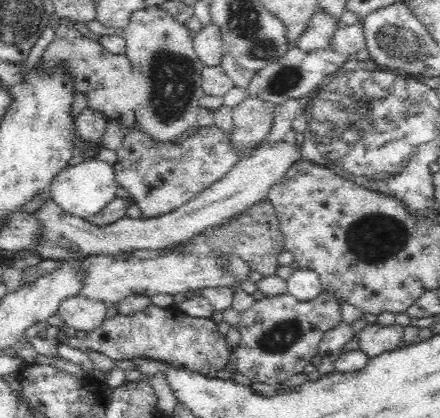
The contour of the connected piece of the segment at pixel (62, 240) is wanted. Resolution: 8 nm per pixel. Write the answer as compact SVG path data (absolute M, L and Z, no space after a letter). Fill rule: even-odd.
M264 140L261 147L253 149L250 157L243 158L224 175L223 179L212 183L195 199L187 201L178 210L152 219L130 219L125 216L115 223L96 226L80 217L64 214L52 199L44 202L34 215L42 223L42 232L34 250L42 259L62 261L81 261L88 256L115 256L134 249L152 249L154 251L191 240L194 235L206 229L218 227L224 220L236 217L260 201L268 199L268 193L276 183L286 175L294 163L303 159L303 151L297 144L279 142L270 144Z

